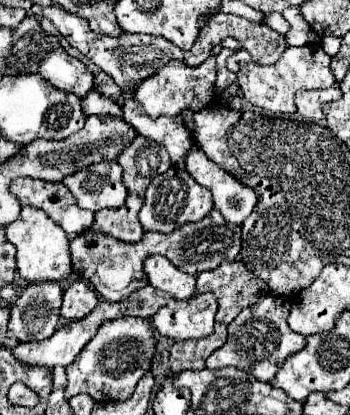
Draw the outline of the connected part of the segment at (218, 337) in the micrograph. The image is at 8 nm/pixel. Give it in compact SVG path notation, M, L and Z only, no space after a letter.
M216 322L214 334L200 340L176 340L170 348L170 366L172 372L180 370L202 370L206 368L206 358L224 346L226 342L226 324Z

